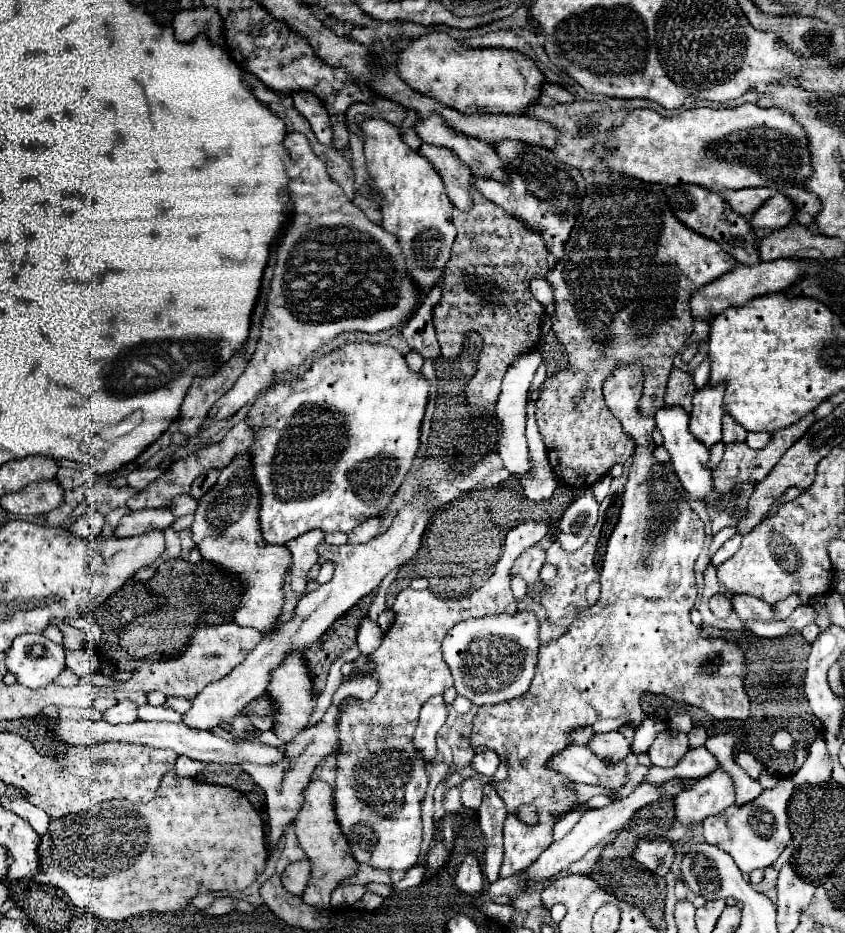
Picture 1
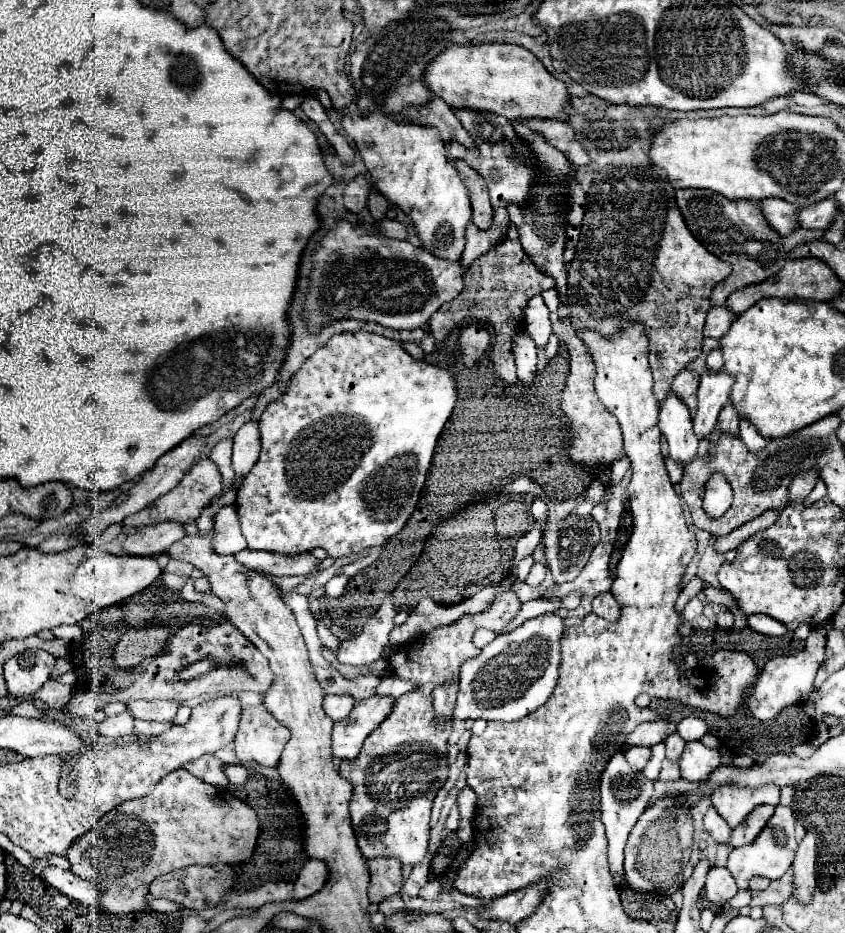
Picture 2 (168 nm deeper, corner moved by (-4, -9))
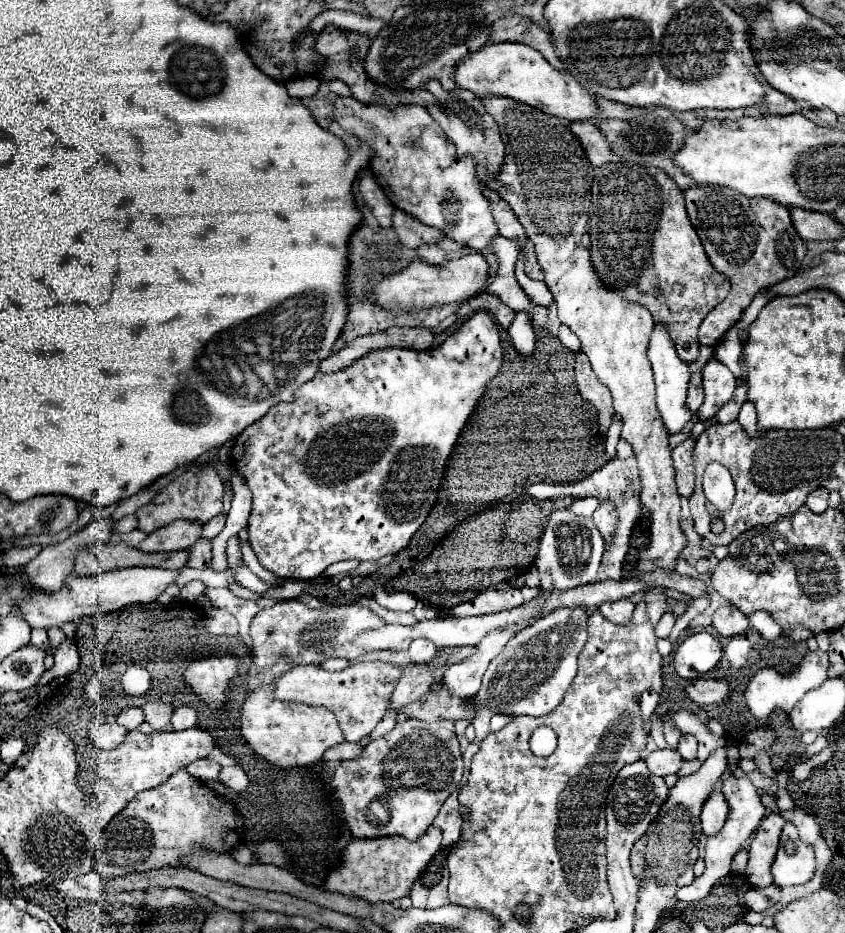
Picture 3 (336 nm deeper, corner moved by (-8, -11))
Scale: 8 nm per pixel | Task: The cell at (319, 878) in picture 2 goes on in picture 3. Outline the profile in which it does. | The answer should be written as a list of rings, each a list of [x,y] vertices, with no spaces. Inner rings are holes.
[[[430,826],[428,832],[416,840],[408,842],[400,836],[378,838],[378,840],[352,840],[352,844],[342,852],[338,866],[326,876],[324,890],[360,896],[368,902],[392,902],[410,894],[418,876],[426,870],[430,858],[436,854],[442,842],[442,830]]]

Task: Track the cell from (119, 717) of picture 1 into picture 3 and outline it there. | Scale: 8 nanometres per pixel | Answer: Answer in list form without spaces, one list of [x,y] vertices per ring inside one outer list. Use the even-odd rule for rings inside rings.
[[[94,722],[92,728],[90,728],[90,736],[104,750],[112,750],[118,744],[122,744],[126,734],[128,734],[128,730],[124,726],[120,726],[120,724],[116,724],[116,722],[104,722],[100,726]]]

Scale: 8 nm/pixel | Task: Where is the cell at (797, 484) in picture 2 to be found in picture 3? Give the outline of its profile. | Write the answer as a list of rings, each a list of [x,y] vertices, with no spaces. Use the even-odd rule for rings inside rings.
[[[818,488],[818,490],[810,492],[810,496],[806,498],[806,504],[816,514],[824,512],[828,508],[828,492],[826,492],[826,488]]]

